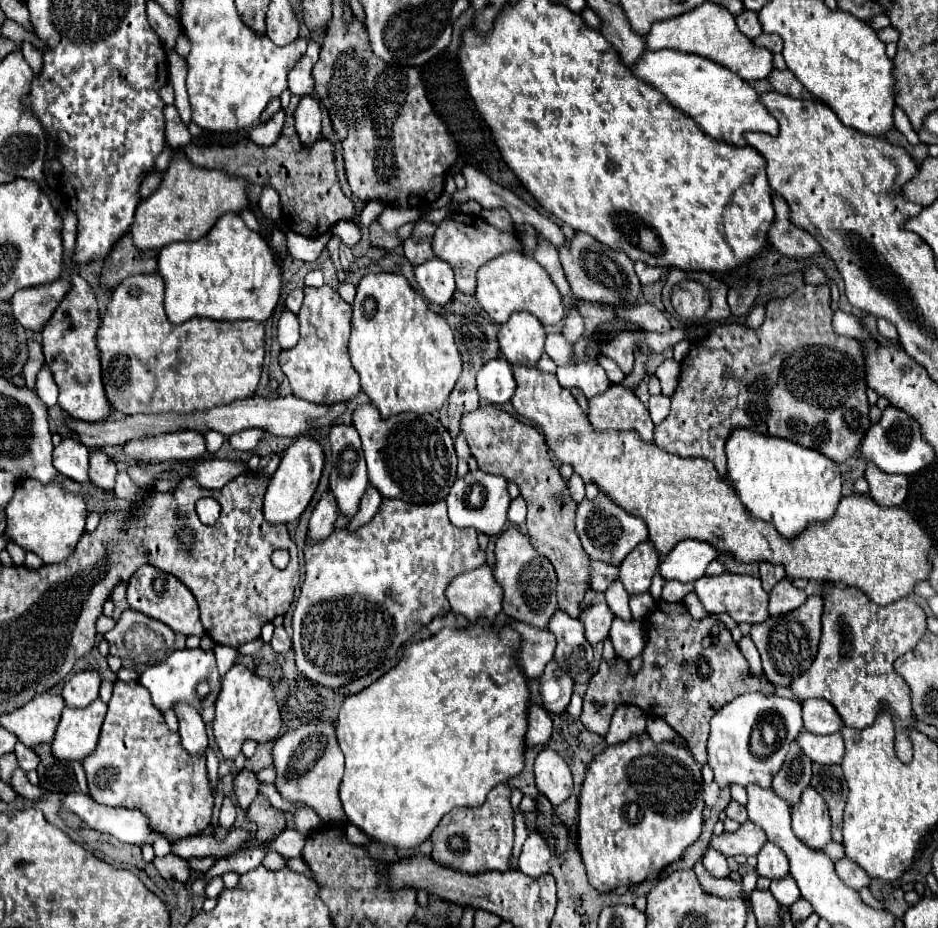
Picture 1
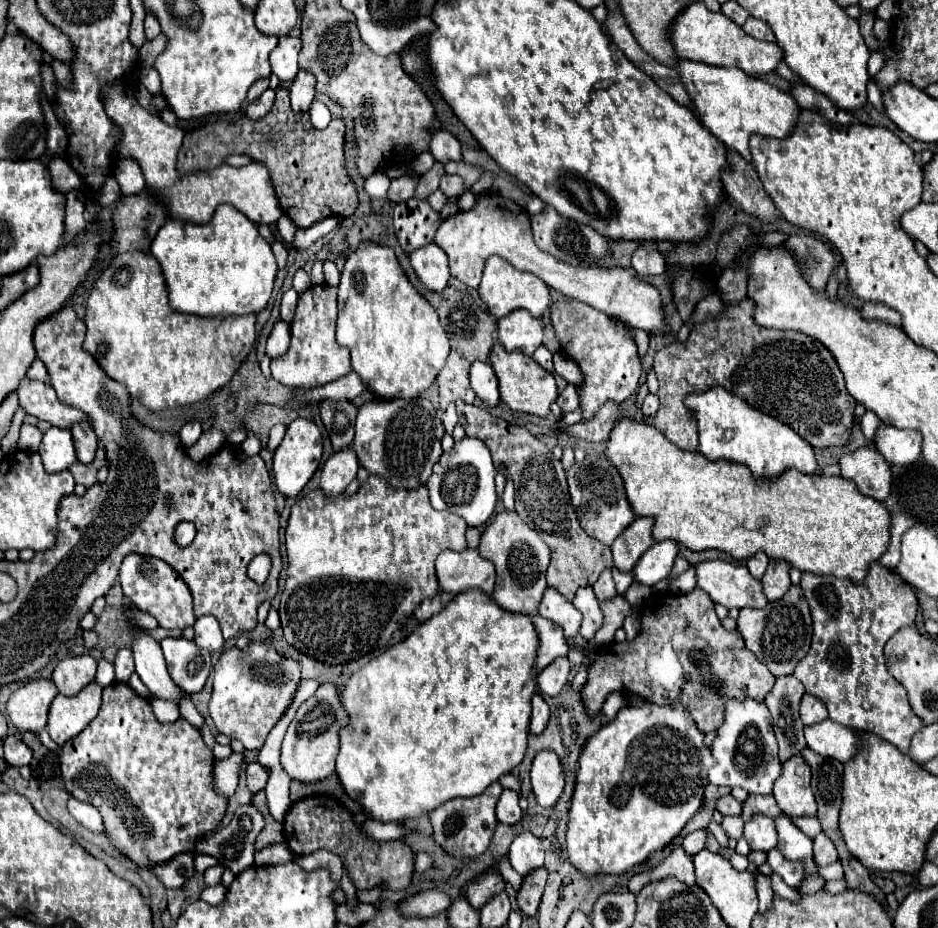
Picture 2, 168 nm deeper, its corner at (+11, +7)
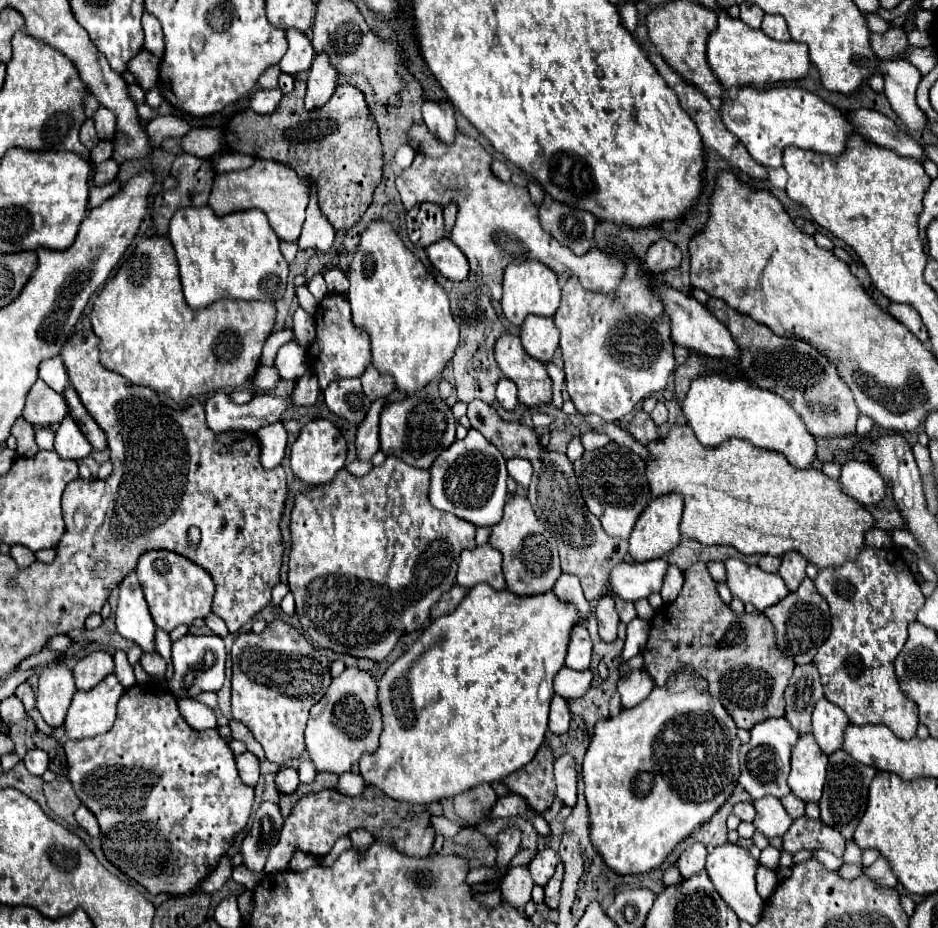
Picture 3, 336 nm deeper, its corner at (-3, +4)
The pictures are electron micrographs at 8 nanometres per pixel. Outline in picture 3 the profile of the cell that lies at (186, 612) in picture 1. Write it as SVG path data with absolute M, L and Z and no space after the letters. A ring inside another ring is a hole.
M164 549L146 551L138 559L136 575L158 629L164 629L170 633L178 625L192 625L194 619L204 619L210 615L214 581L202 567L192 563L190 559Z

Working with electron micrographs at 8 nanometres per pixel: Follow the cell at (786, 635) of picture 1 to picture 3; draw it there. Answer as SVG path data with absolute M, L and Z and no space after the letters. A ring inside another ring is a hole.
M804 579L798 587L796 593L790 593L788 597L784 597L780 603L768 607L764 611L764 615L772 621L774 629L776 629L776 645L778 649L792 657L792 661L796 665L806 665L814 659L814 655L818 653L820 645L828 639L830 635L830 611L828 611L828 603L818 595L812 579Z

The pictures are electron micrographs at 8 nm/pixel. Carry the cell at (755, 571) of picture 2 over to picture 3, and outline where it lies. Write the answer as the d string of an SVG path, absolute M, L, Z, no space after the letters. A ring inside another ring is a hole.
M762 555L758 561L758 567L768 571L768 573L778 573L780 567L780 557L772 557L772 555Z

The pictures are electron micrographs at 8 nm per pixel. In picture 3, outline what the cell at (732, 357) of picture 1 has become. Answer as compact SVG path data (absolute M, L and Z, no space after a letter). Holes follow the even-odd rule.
M708 299L706 303L706 309L720 321L728 327L736 347L738 347L738 357L736 359L716 359L716 357L708 357L708 355L700 355L700 353L694 353L690 351L688 359L684 365L680 365L676 371L674 371L674 397L678 401L678 407L682 407L682 401L692 385L692 381L696 377L706 377L706 375L728 375L726 369L728 367L736 367L738 375L734 377L740 377L740 379L746 379L748 383L760 387L760 389L768 389L776 395L780 395L784 401L788 401L792 405L792 409L802 417L804 425L810 429L810 433L814 437L824 437L824 439L838 439L838 437L850 437L856 433L856 419L858 419L858 409L856 409L856 403L854 403L854 397L852 397L852 391L848 389L848 385L844 383L844 379L840 377L840 373L836 373L836 367L818 351L814 349L812 345L804 343L802 339L796 339L796 337L782 337L782 335L776 335L772 333L768 327L756 323L752 317L740 313L738 309L732 309L728 307L724 301L720 299Z

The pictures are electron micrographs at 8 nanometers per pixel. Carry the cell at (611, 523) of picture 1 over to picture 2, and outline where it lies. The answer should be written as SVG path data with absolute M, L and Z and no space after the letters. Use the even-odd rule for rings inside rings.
M592 452L592 454L586 454L582 462L574 462L570 466L570 470L566 472L566 476L568 476L570 498L578 512L578 518L582 522L582 528L590 536L594 536L600 542L606 542L610 546L616 540L616 536L626 526L630 526L632 520L636 518L632 512L632 506L628 504L620 472L602 452Z

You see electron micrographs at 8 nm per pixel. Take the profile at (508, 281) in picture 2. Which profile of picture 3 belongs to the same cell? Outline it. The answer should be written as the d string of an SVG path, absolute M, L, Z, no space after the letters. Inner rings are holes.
M524 261L520 265L510 263L504 271L504 295L500 303L502 303L504 317L514 325L522 325L526 315L552 317L560 305L558 277L540 261Z

